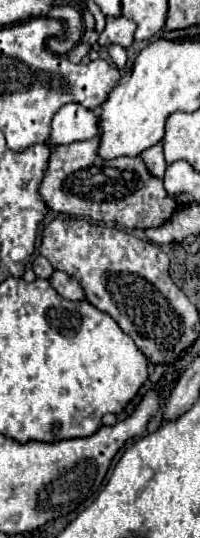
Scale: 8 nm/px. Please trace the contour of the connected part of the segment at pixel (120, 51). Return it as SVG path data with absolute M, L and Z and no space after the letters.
M112 44L110 48L108 48L108 54L110 54L110 58L112 58L112 62L116 64L116 68L124 68L126 66L126 50L122 48L122 46L116 46L116 44Z

